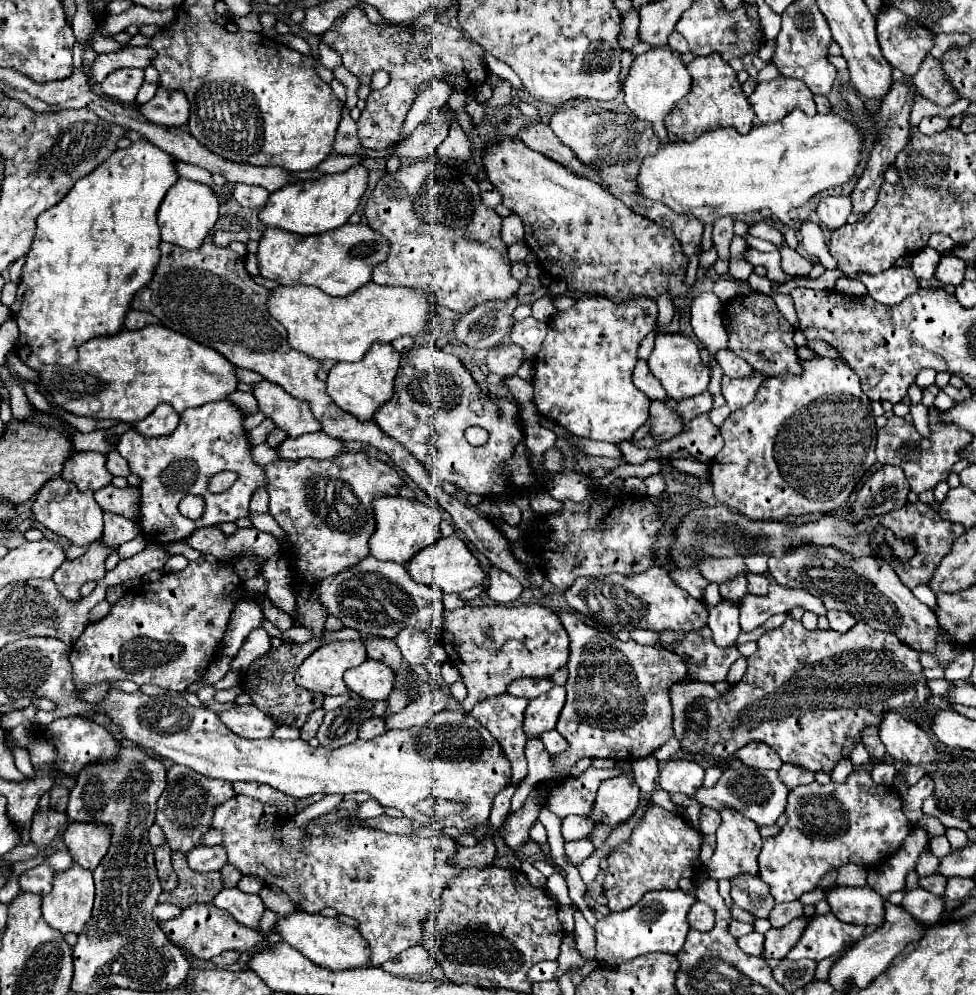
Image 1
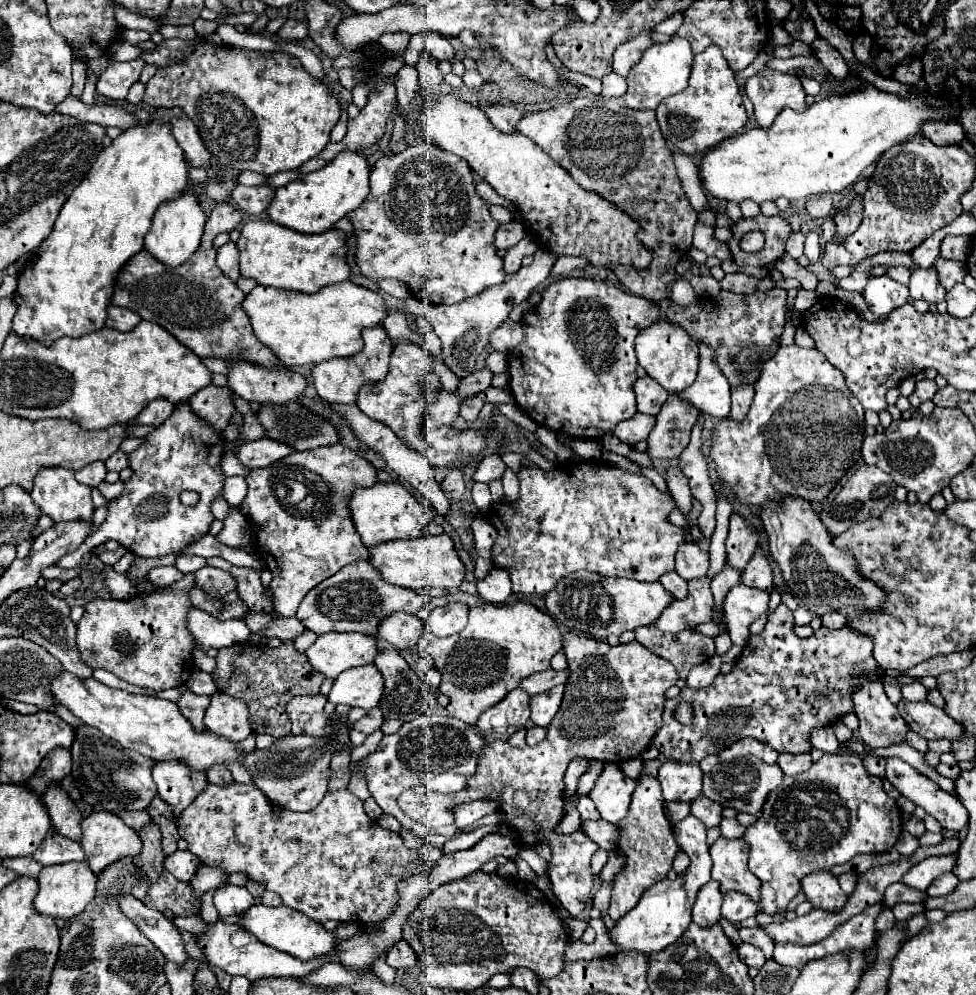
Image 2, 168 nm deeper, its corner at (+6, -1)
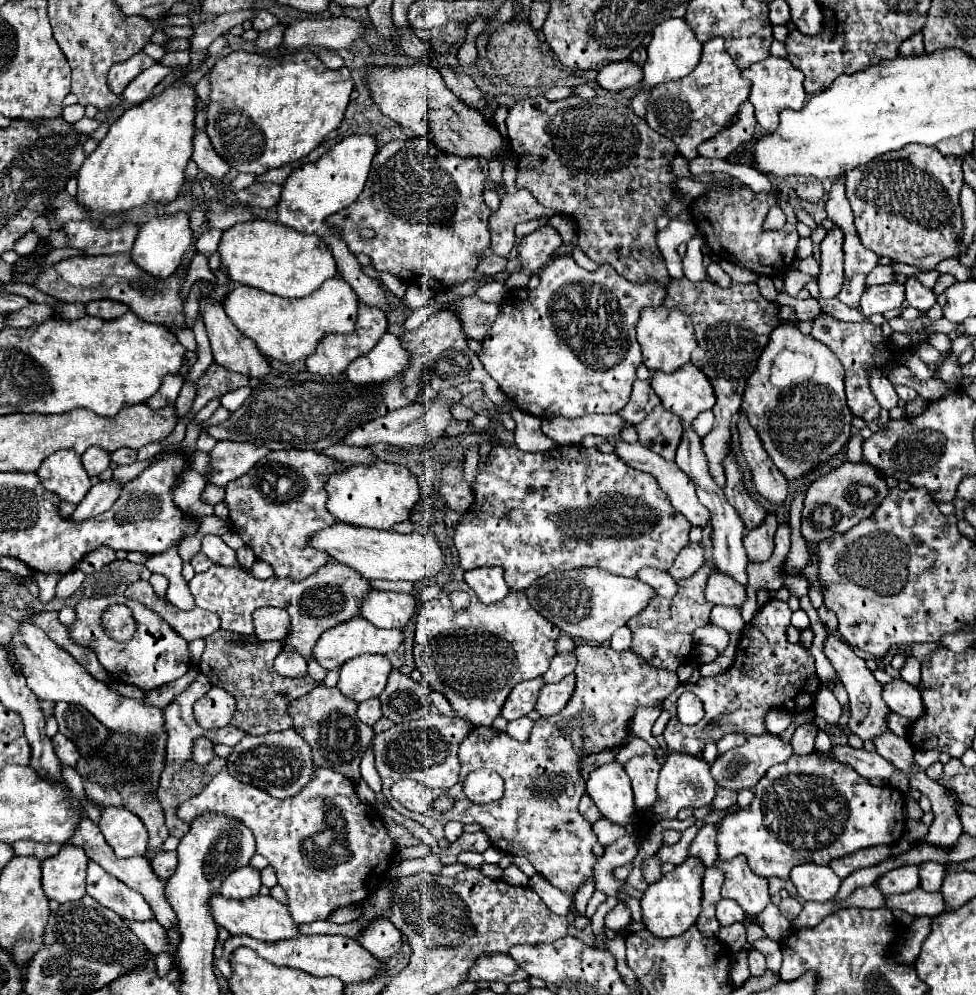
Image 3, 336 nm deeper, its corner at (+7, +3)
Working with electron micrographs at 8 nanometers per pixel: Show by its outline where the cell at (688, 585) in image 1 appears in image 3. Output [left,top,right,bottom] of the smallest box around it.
[639,569,677,597]

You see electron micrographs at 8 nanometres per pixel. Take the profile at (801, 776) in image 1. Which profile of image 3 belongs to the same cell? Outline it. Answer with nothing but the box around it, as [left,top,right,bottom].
[789,725,817,755]

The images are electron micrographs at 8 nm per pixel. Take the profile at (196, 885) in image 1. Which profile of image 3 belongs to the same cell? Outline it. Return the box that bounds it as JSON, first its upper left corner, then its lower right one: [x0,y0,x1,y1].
[157,757,225,839]

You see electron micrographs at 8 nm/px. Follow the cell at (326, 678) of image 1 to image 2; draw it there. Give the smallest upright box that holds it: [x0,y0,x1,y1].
[306,633,376,679]

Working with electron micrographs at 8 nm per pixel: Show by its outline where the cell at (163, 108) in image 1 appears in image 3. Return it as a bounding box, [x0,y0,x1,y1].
[191,129,229,179]

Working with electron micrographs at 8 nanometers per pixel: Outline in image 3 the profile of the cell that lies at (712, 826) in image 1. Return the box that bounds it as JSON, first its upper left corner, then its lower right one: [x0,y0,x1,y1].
[713,789,737,809]

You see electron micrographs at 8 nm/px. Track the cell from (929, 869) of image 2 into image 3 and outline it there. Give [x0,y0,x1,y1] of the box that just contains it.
[877,865,919,895]

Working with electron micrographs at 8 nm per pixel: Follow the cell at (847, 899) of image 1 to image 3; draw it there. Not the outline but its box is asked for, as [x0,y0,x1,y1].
[791,863,841,903]

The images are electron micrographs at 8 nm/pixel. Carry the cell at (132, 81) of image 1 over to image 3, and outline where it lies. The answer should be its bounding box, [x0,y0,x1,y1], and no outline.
[109,51,155,95]

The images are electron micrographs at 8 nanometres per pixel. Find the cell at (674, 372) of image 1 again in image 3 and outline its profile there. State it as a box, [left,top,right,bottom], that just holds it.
[637,307,697,373]

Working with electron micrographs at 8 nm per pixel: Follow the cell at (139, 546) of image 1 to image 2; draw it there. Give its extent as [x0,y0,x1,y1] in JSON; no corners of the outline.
[98,547,126,565]

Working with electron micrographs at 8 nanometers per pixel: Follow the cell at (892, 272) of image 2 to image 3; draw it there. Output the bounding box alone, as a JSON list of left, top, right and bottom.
[867,265,895,285]

